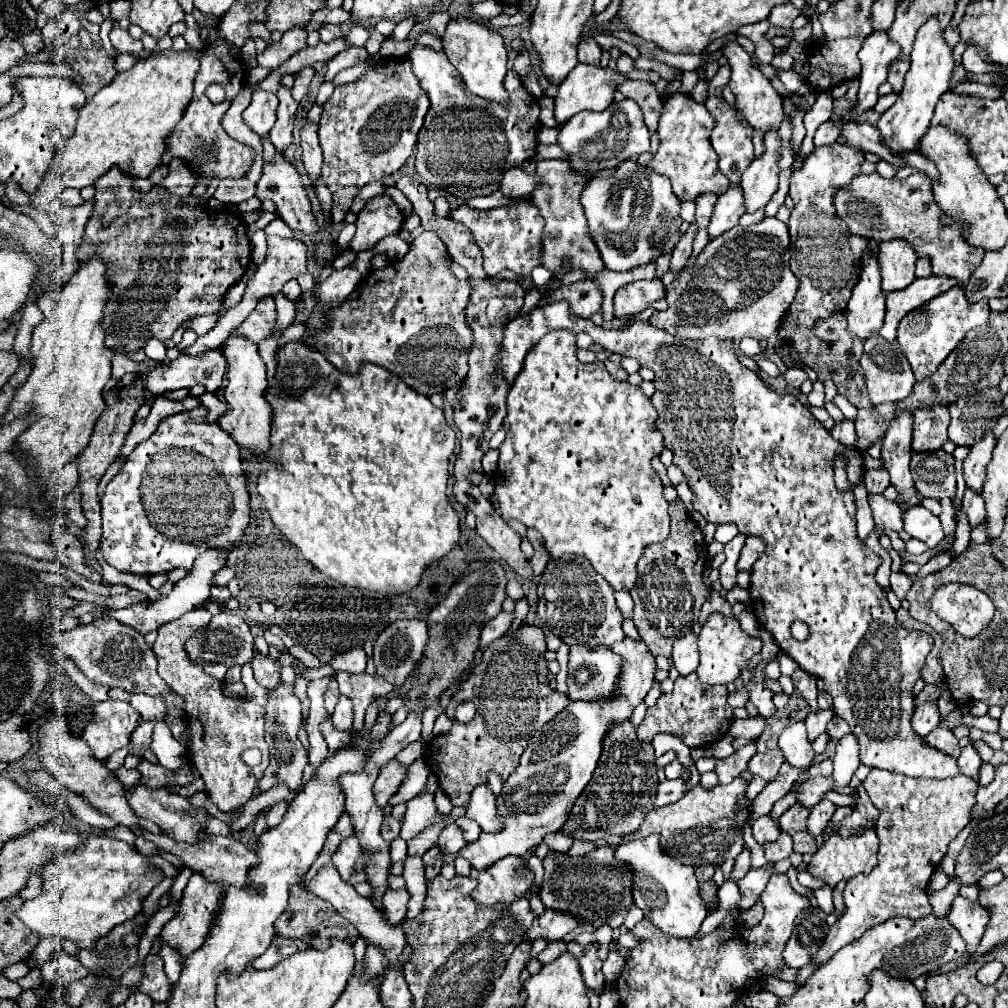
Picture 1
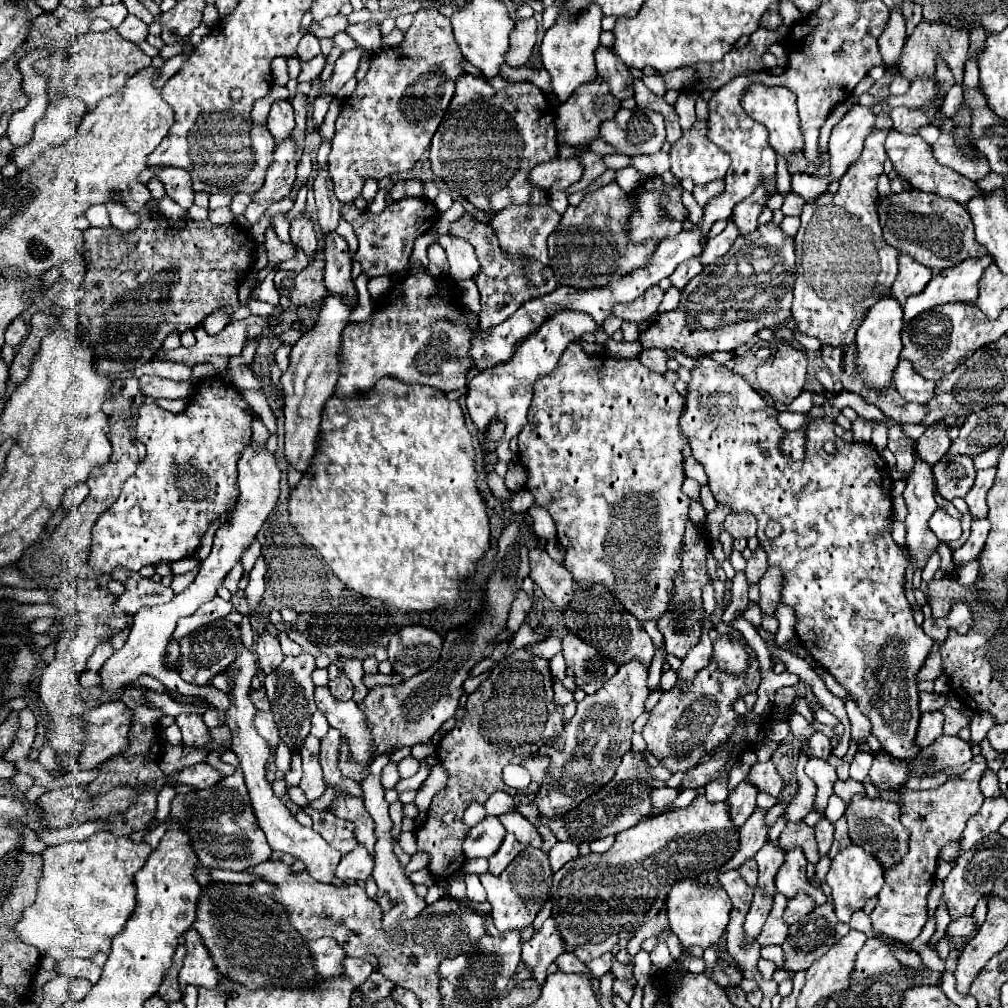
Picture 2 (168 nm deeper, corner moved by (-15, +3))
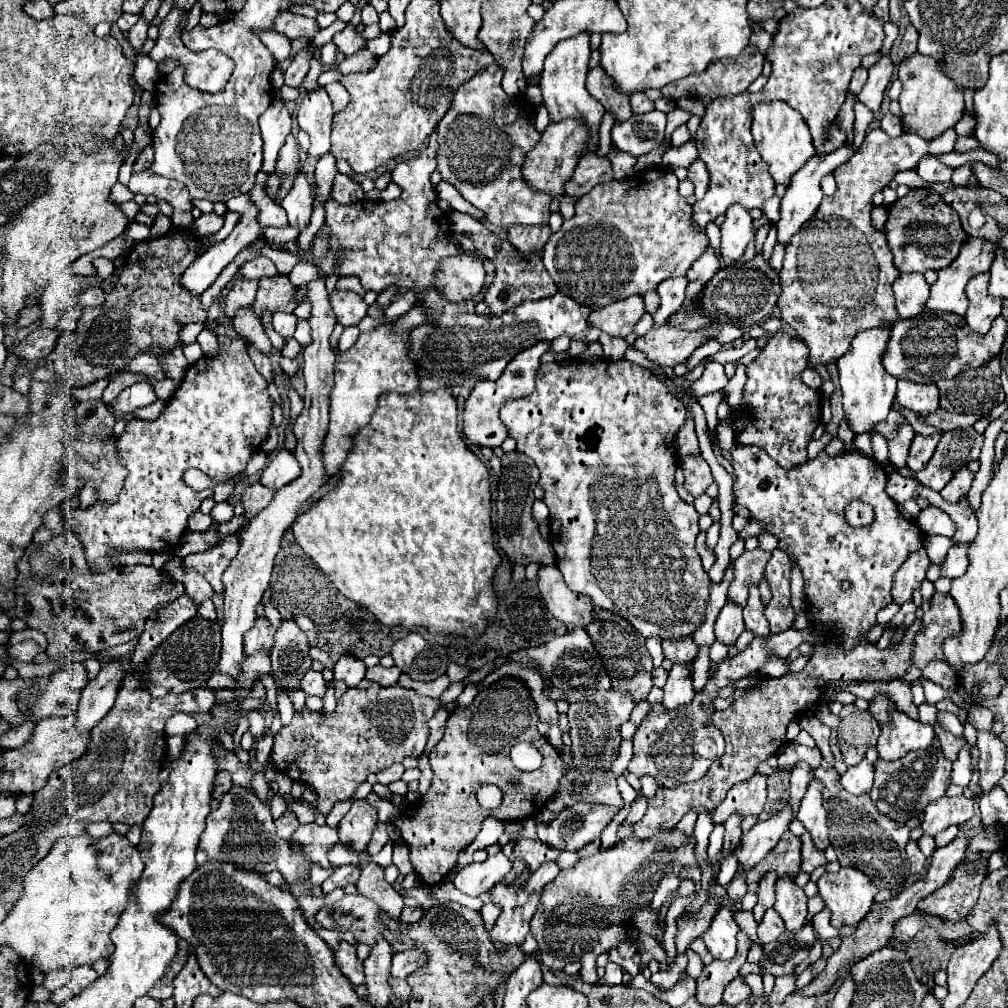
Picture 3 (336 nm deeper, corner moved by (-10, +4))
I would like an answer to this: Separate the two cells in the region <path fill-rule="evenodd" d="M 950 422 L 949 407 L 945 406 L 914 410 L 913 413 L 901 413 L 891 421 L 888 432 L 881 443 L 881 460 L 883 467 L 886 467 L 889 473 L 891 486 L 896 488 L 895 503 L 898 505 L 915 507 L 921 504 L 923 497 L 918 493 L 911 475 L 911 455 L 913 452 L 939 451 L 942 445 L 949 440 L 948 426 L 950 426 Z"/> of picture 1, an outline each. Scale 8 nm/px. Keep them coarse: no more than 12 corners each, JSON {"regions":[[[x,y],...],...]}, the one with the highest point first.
{"regions":[[[949,407],[913,411],[912,452],[939,451]],[[913,414],[891,421],[881,460],[895,503],[923,500],[911,475]]]}

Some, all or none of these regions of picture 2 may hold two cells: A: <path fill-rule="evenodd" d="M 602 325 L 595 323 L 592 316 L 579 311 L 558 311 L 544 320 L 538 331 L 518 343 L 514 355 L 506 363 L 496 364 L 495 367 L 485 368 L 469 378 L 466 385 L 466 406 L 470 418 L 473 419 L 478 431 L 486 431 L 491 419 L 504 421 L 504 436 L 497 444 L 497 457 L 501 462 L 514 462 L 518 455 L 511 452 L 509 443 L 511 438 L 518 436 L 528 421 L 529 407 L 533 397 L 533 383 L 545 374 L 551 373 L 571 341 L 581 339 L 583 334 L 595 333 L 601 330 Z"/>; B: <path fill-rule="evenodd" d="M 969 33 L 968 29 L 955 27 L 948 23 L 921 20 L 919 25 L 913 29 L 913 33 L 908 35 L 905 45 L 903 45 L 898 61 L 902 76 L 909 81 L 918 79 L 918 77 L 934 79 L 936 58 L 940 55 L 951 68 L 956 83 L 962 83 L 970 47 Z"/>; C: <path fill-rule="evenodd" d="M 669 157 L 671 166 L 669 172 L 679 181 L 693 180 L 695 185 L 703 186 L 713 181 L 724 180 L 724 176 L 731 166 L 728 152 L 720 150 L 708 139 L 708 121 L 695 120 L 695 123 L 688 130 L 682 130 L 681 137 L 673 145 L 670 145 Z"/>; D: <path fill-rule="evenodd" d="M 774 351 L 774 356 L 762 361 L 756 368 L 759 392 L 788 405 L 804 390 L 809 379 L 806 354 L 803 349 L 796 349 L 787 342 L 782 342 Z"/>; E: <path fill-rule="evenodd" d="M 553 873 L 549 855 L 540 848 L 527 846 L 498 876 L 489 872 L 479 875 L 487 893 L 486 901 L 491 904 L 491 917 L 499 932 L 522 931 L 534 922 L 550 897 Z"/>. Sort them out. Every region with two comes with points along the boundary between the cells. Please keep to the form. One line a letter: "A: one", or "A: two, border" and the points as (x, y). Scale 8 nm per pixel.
A: one
B: one
C: one
D: one
E: one

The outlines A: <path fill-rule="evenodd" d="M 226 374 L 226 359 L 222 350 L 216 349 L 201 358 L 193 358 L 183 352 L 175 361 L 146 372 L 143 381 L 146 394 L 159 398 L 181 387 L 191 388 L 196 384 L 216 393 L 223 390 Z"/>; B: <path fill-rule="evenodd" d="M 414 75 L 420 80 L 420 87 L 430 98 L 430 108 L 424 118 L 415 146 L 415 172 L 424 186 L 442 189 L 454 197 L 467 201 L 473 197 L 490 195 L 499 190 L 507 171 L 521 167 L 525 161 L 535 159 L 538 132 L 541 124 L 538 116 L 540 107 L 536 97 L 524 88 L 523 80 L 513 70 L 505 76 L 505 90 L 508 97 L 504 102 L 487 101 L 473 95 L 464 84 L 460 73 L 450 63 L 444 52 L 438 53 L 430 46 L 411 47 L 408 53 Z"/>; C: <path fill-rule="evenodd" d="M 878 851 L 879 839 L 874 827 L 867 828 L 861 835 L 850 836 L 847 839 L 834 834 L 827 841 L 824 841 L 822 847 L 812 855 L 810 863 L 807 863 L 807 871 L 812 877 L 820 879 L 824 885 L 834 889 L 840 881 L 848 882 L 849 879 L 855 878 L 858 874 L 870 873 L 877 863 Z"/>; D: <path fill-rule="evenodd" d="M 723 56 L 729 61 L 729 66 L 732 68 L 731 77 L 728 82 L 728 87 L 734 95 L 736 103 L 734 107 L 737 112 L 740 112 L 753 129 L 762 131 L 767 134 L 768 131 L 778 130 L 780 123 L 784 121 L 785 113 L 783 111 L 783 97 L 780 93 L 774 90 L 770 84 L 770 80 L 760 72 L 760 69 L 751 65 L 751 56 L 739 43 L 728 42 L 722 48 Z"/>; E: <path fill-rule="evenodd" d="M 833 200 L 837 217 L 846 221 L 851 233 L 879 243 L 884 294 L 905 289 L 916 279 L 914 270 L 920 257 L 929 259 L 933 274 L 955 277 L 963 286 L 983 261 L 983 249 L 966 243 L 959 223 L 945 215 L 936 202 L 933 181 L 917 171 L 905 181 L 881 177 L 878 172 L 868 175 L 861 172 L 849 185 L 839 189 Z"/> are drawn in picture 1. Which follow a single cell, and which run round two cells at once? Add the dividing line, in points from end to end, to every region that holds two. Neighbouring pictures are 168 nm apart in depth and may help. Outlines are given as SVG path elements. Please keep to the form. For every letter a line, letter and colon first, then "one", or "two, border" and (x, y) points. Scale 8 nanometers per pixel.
A: one
B: one
C: one
D: one
E: two, border (879, 243), (883, 240), (901, 238), (910, 245), (918, 258)

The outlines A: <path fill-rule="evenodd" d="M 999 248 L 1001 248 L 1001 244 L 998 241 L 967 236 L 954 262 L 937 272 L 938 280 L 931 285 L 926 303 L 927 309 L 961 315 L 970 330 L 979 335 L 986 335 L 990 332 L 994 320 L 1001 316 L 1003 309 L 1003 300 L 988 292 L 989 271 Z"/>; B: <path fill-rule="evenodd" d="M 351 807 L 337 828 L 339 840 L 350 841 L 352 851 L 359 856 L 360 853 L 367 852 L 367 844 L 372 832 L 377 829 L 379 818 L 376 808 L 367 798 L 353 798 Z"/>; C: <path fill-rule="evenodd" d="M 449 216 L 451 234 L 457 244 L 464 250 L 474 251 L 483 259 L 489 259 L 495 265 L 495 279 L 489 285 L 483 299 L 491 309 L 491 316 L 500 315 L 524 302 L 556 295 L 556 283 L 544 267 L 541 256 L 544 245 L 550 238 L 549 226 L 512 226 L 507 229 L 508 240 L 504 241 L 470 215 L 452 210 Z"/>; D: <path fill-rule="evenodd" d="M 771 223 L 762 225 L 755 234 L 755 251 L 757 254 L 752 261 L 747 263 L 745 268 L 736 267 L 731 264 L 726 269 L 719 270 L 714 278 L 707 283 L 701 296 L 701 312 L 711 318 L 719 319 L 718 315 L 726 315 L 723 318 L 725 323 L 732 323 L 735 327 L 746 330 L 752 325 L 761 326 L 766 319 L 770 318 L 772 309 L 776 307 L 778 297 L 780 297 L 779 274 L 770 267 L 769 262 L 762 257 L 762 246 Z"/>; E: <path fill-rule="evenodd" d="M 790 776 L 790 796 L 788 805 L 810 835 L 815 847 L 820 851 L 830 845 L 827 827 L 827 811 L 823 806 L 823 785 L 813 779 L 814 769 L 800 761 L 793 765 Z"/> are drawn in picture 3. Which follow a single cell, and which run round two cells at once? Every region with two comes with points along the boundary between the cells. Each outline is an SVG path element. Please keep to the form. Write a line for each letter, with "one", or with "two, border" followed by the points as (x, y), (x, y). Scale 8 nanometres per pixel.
A: two, border (988, 272), (979, 272), (965, 285), (964, 292), (968, 299), (968, 305), (963, 316)
B: one
C: two, border (507, 241), (524, 252), (540, 254)
D: one
E: two, border (813, 779), (802, 795), (795, 815)

